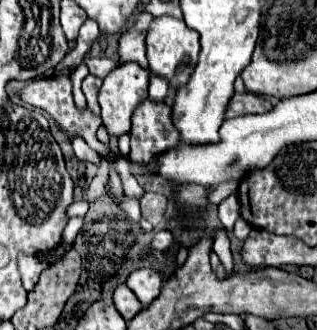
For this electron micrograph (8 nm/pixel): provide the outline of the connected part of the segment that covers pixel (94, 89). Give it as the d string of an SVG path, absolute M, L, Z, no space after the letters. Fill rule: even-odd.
M91 74L83 80L83 94L85 94L85 98L87 98L87 108L89 108L95 116L99 116L97 94L99 94L101 84L103 84L103 80L99 80L97 76L91 76Z

